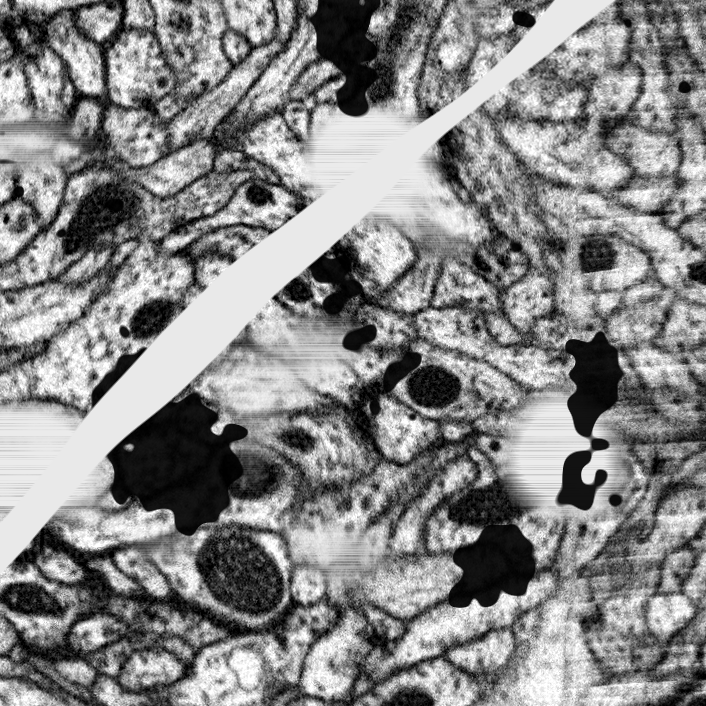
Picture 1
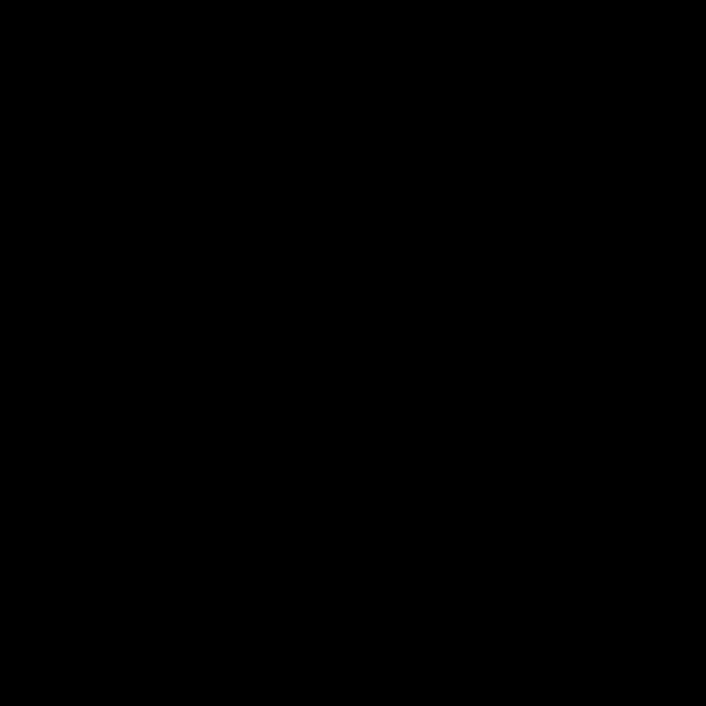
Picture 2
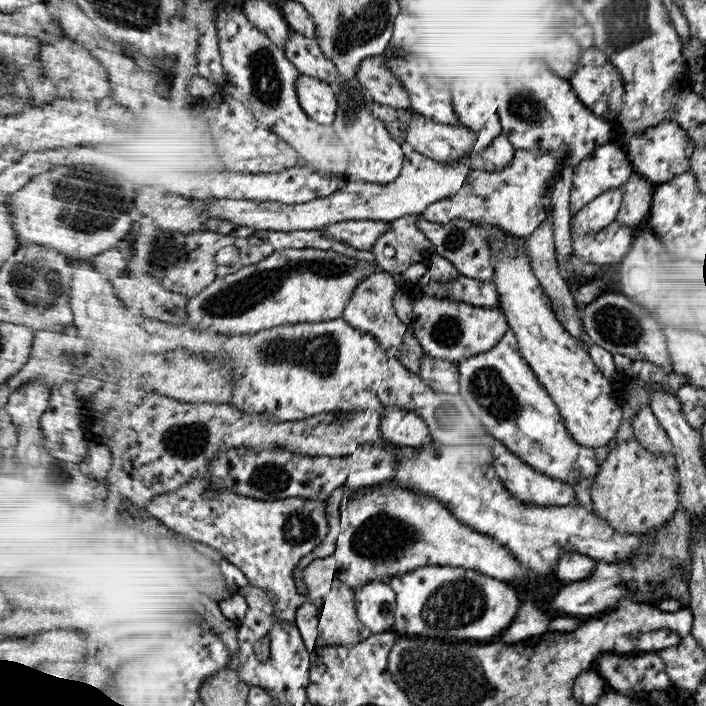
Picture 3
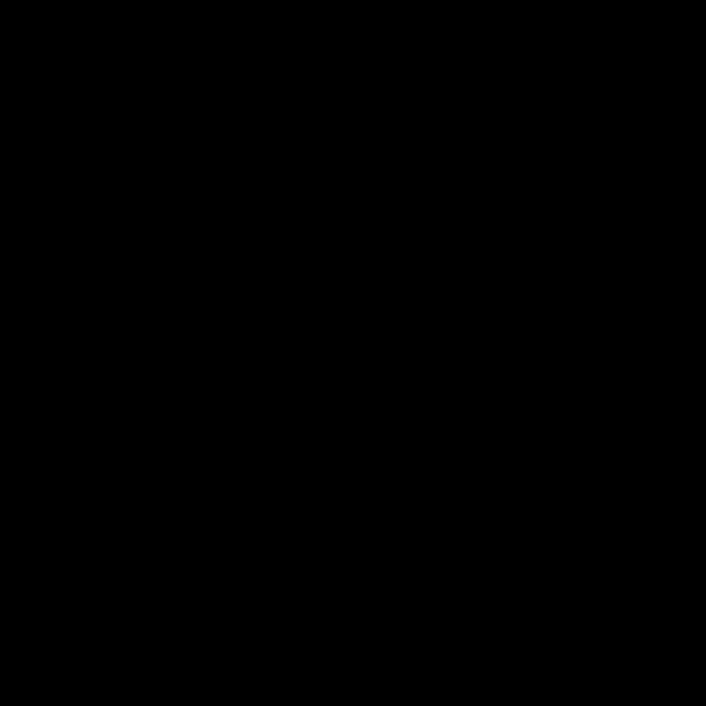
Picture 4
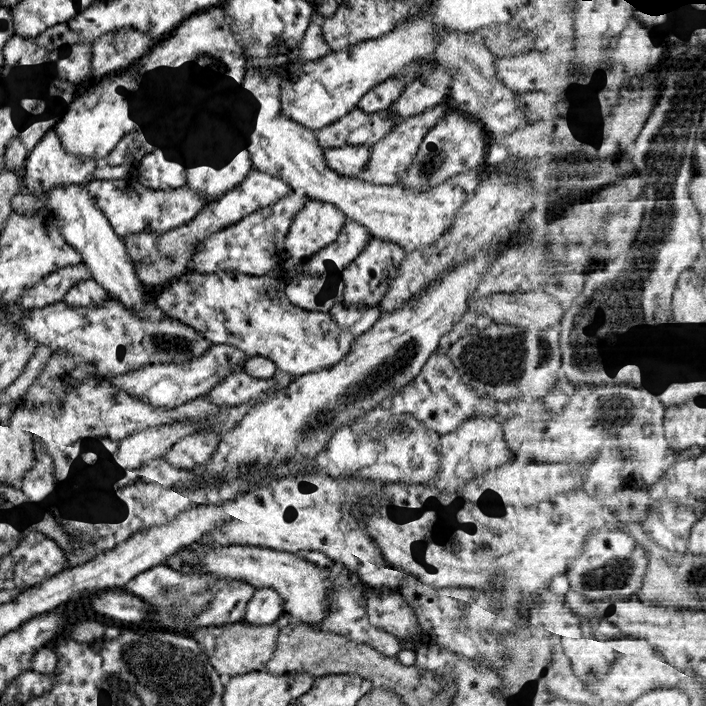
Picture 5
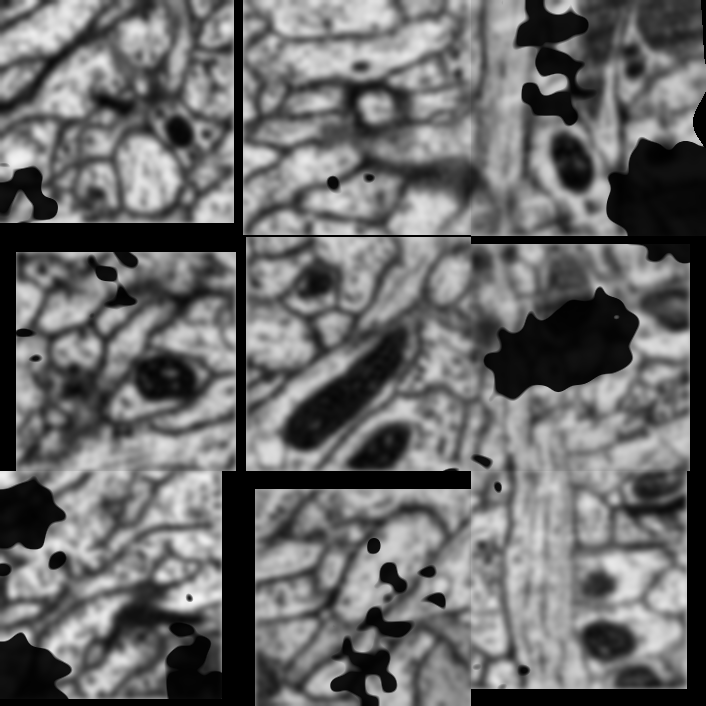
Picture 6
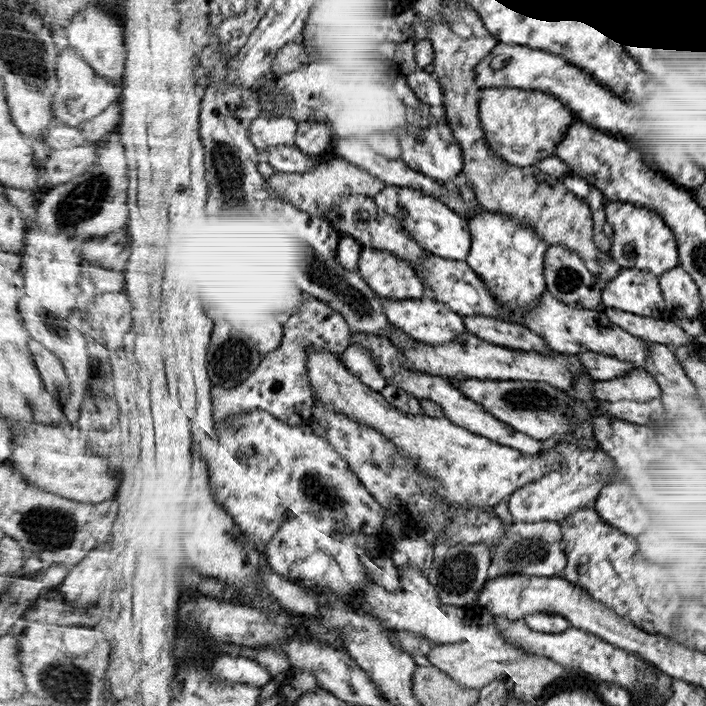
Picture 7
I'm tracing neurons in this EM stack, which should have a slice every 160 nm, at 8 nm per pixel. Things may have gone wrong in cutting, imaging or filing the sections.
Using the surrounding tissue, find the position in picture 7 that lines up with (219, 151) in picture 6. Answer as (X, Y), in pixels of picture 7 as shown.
(415, 206)

